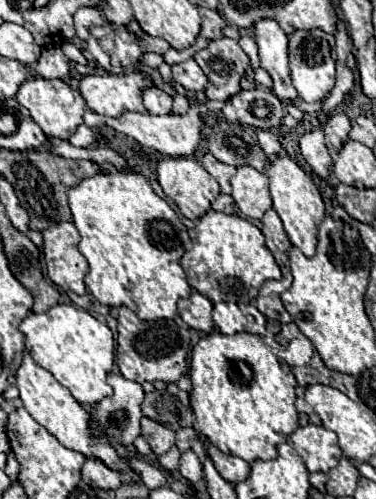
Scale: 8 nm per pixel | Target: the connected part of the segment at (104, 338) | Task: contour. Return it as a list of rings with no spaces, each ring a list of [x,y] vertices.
[[[55,305],[41,315],[29,313],[19,329],[27,337],[25,347],[33,361],[67,387],[79,403],[95,405],[113,393],[105,377],[113,367],[115,339],[105,323],[75,305]]]

